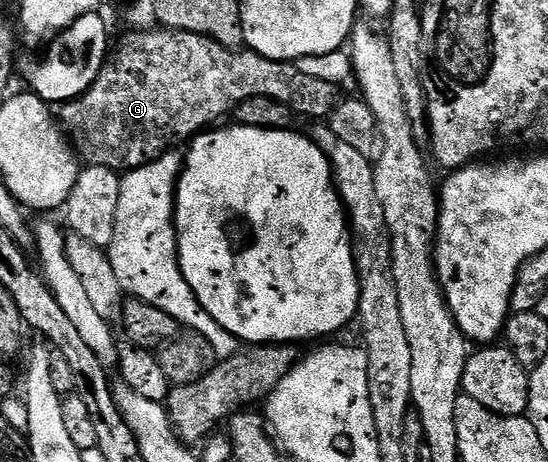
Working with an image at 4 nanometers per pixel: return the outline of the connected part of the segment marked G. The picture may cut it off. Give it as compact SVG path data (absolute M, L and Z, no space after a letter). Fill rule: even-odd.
M155 28L130 32L115 50L113 47L102 65L100 76L96 76L88 92L71 102L61 103L60 125L86 166L125 172L147 166L167 150L189 143L207 128L218 124L213 122L220 121L225 114L227 117L244 100L252 100L252 96L268 96L268 100L290 107L295 115L314 118L310 120L326 120L338 107L338 90L333 82L304 76L295 63L265 58L249 48L229 50L216 40L191 31Z

